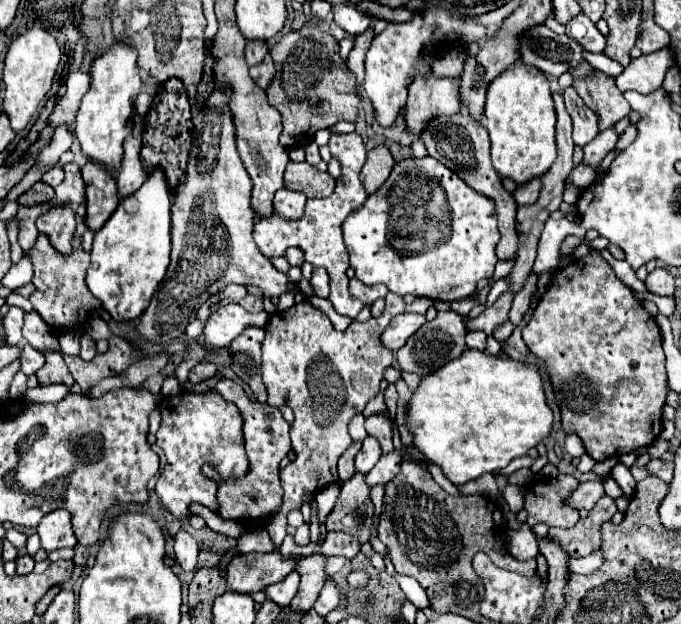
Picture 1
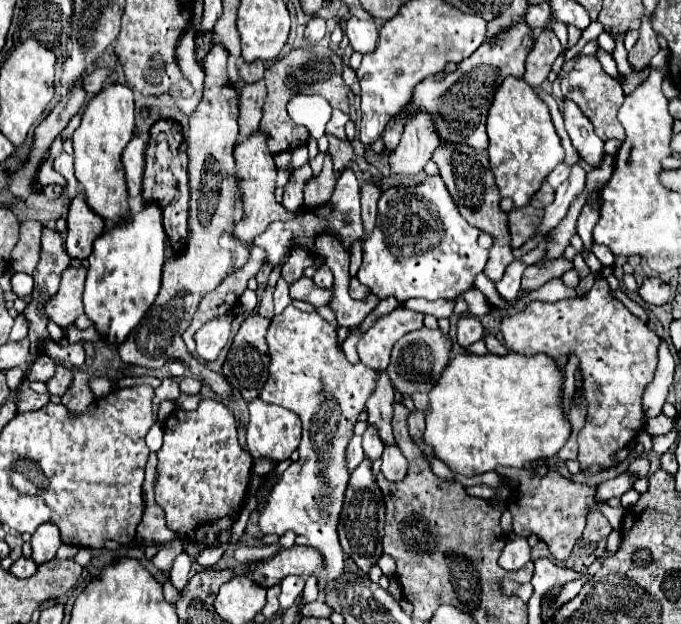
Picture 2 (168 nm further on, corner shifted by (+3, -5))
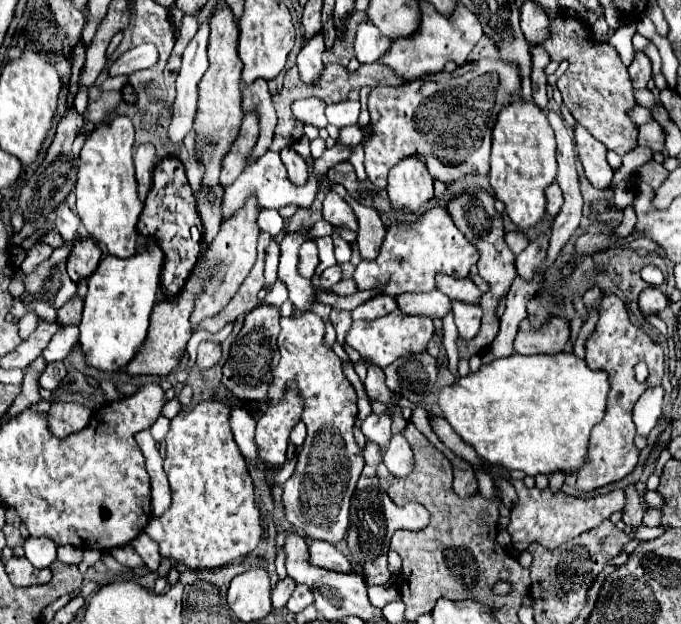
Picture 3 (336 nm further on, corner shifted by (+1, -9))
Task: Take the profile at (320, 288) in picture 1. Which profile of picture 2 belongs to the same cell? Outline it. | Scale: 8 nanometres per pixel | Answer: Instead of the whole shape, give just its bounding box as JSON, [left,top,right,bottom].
[312,265,332,289]

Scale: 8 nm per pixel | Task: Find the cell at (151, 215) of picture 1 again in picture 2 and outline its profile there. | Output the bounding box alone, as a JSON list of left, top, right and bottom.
[84,203,166,345]

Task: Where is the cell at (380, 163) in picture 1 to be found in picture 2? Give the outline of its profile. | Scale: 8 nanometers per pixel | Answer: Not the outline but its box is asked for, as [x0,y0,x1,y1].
[360,183,380,235]

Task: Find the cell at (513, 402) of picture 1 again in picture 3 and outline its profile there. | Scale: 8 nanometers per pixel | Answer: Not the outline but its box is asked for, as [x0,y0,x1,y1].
[438,353,608,475]

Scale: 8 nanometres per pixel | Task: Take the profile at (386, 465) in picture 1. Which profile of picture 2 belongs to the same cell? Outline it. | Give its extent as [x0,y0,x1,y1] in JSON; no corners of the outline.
[382,445,408,481]

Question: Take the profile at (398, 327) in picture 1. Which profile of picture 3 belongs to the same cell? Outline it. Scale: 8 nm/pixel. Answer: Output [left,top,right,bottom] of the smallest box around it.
[346,309,434,369]

